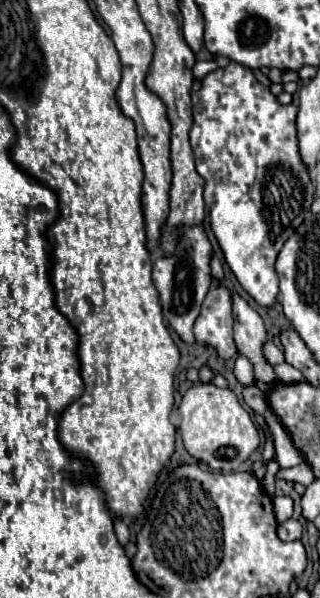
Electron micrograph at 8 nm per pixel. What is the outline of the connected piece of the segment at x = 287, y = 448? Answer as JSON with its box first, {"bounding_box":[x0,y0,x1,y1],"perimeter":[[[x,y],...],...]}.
{"bounding_box":[264,410,304,468],"perimeter":[[[266,410],[264,414],[266,422],[268,422],[268,430],[272,432],[274,436],[274,446],[276,446],[276,460],[280,466],[284,468],[290,468],[290,466],[296,466],[300,462],[304,462],[302,454],[298,452],[298,448],[292,444],[286,428],[280,424],[280,420],[274,416],[272,410]]]}

